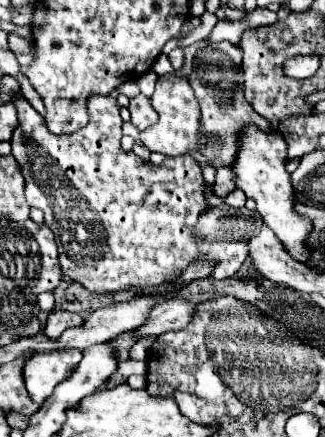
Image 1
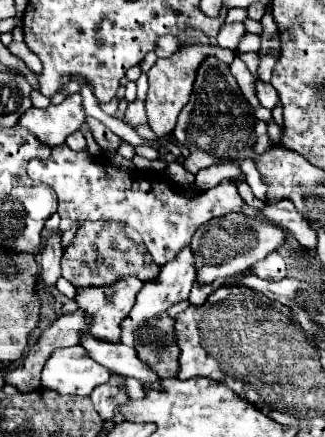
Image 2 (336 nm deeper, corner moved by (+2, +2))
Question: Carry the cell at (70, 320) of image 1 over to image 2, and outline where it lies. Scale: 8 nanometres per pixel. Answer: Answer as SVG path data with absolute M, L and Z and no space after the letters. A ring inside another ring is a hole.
M85 333L81 337L81 345L87 349L87 353L91 353L91 359L99 361L111 373L119 373L119 375L125 375L125 377L135 377L143 385L159 389L157 375L137 357L133 347L127 347L123 343L99 341L97 337L91 337L91 333Z

